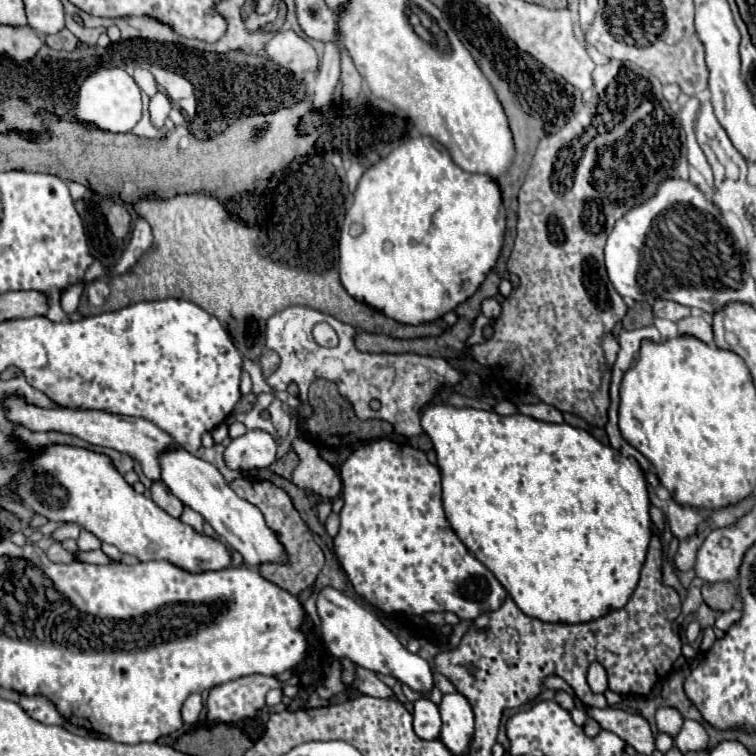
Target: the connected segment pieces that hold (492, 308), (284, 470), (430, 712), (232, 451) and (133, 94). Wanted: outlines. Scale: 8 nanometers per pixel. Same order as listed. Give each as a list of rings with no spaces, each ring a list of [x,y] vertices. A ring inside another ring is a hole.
[[[487,298],[487,300],[481,304],[481,312],[483,312],[487,318],[499,318],[499,316],[501,316],[501,304],[499,304],[495,298]]]
[[[289,452],[289,454],[285,454],[283,458],[279,458],[275,464],[271,464],[271,470],[273,470],[275,474],[279,474],[279,476],[291,480],[293,470],[295,470],[297,464],[299,464],[299,456],[297,456],[295,452]]]
[[[427,696],[419,698],[415,702],[415,712],[413,712],[413,728],[419,738],[423,740],[433,740],[441,732],[441,716],[437,704],[433,704]]]
[[[253,430],[231,440],[223,458],[231,470],[259,470],[267,468],[275,460],[275,450],[277,444],[271,434]]]
[[[99,68],[95,70],[79,90],[79,122],[91,124],[99,130],[125,134],[141,118],[141,94],[135,80],[123,68]]]

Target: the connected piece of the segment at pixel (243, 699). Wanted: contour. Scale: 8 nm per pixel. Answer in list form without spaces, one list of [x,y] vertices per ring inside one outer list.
[[[243,676],[233,682],[215,686],[209,692],[209,722],[237,722],[241,718],[255,716],[265,706],[265,694],[271,688],[279,688],[283,682],[275,676]]]

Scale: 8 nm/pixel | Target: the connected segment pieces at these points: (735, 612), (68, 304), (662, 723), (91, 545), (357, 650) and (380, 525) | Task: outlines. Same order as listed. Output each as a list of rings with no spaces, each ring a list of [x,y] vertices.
[[[731,608],[731,610],[727,610],[727,612],[723,612],[719,618],[717,618],[717,628],[721,628],[721,630],[727,630],[731,624],[735,624],[737,620],[741,618],[741,610],[739,608]]]
[[[75,282],[75,284],[71,284],[69,288],[63,290],[63,294],[61,294],[61,308],[67,314],[73,314],[77,310],[83,290],[85,290],[85,282]]]
[[[661,708],[661,710],[657,710],[655,720],[657,720],[659,732],[669,734],[671,738],[677,738],[677,734],[679,734],[679,730],[683,726],[683,718],[681,718],[681,714],[675,708]]]
[[[81,530],[79,536],[79,552],[89,552],[89,550],[99,550],[101,548],[101,540],[95,538],[91,532]]]
[[[325,586],[317,596],[317,612],[321,618],[321,638],[333,656],[347,656],[361,668],[395,676],[409,688],[423,694],[433,688],[433,672],[429,664],[417,654],[411,654],[407,648],[403,648],[403,644],[381,624],[381,620],[361,604],[357,604],[355,598],[331,586]]]
[[[375,440],[357,448],[341,466],[343,500],[341,528],[333,538],[337,558],[349,576],[355,592],[383,612],[429,614],[453,612],[461,620],[475,620],[485,610],[495,610],[503,604],[507,592],[457,538],[445,518],[441,502],[441,472],[431,464],[423,450],[403,446],[391,440]]]

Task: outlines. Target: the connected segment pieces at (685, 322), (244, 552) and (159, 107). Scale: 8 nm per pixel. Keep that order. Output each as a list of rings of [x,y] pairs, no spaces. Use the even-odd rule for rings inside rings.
[[[687,316],[683,320],[677,322],[679,326],[679,334],[681,336],[695,336],[697,340],[705,342],[705,344],[713,344],[713,330],[711,324],[705,318],[695,318],[695,316]]]
[[[167,448],[159,454],[159,466],[161,482],[173,492],[173,496],[177,496],[185,506],[199,512],[213,526],[213,530],[245,558],[245,564],[259,566],[261,562],[285,560],[285,550],[279,544],[275,532],[267,528],[259,508],[239,498],[213,464],[193,456],[183,448]]]
[[[157,92],[155,96],[149,98],[149,108],[147,108],[147,112],[149,112],[149,120],[151,120],[151,124],[153,124],[155,128],[163,128],[167,116],[169,116],[169,112],[171,112],[169,98],[167,98],[165,94]]]

